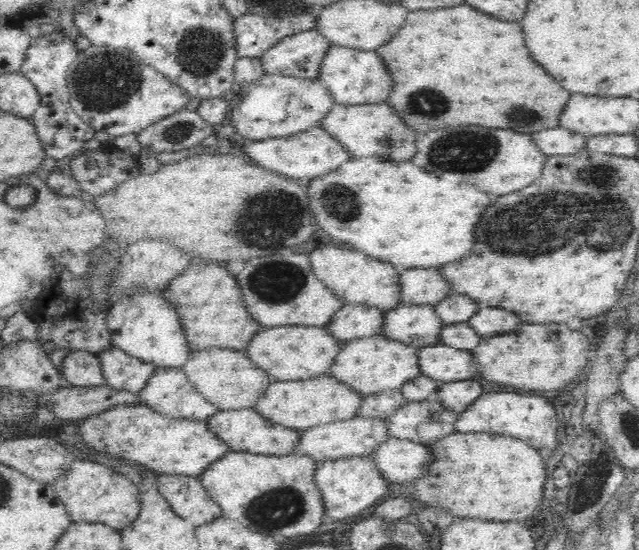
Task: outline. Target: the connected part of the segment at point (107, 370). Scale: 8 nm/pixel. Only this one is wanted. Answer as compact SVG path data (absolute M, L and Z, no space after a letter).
M110 346L97 354L106 384L124 391L139 392L148 385L156 373L156 365L130 355L116 346Z

